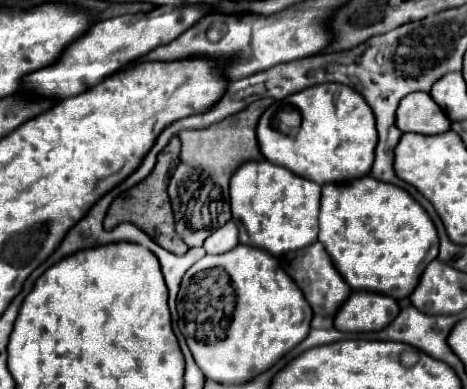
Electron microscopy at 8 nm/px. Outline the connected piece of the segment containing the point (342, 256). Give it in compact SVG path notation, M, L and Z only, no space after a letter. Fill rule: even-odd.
M361 177L349 183L323 185L319 243L355 291L373 291L405 299L413 293L423 269L437 257L437 229L425 209L403 189Z

